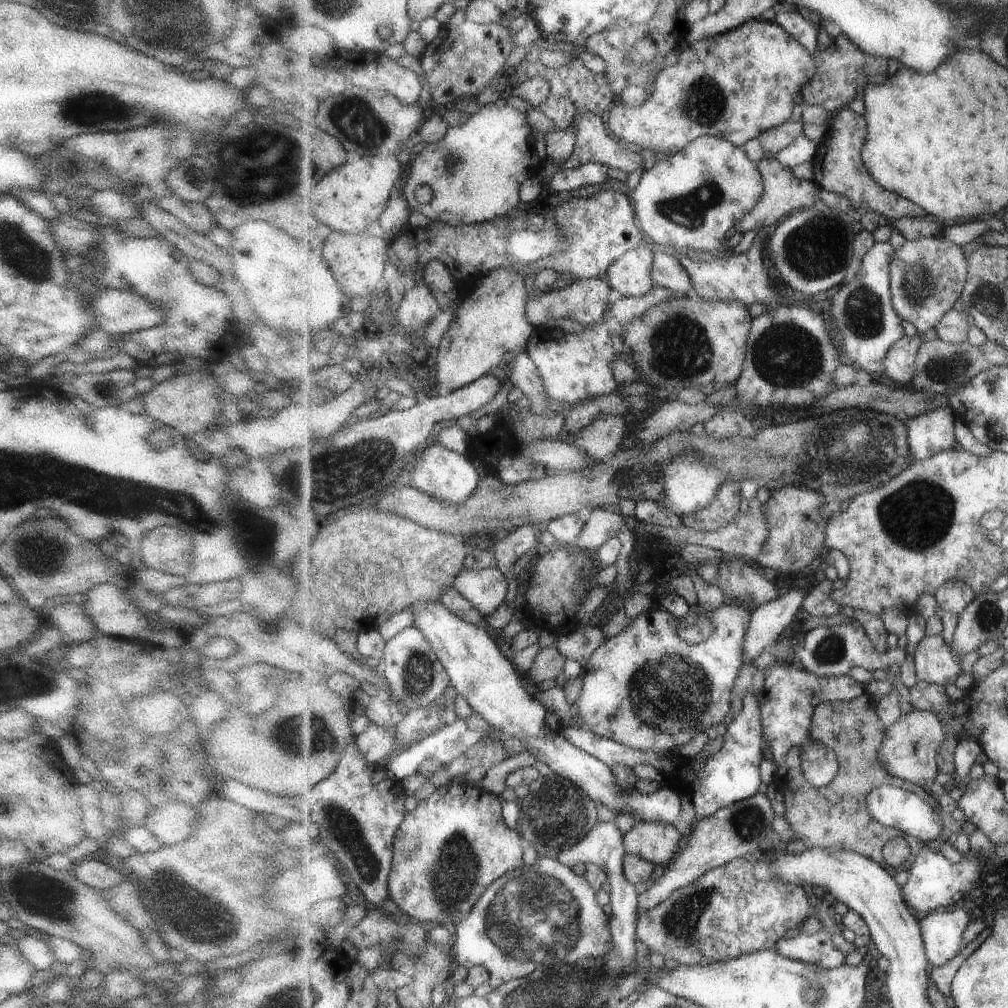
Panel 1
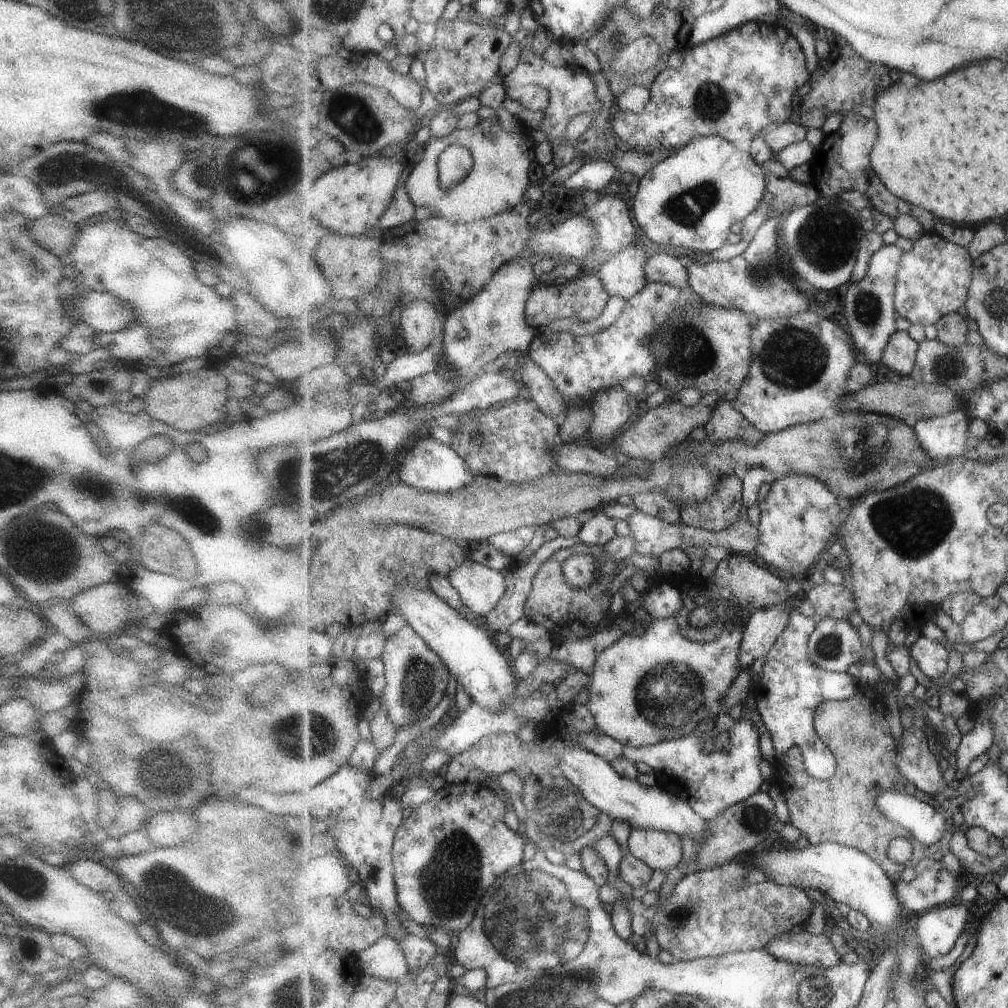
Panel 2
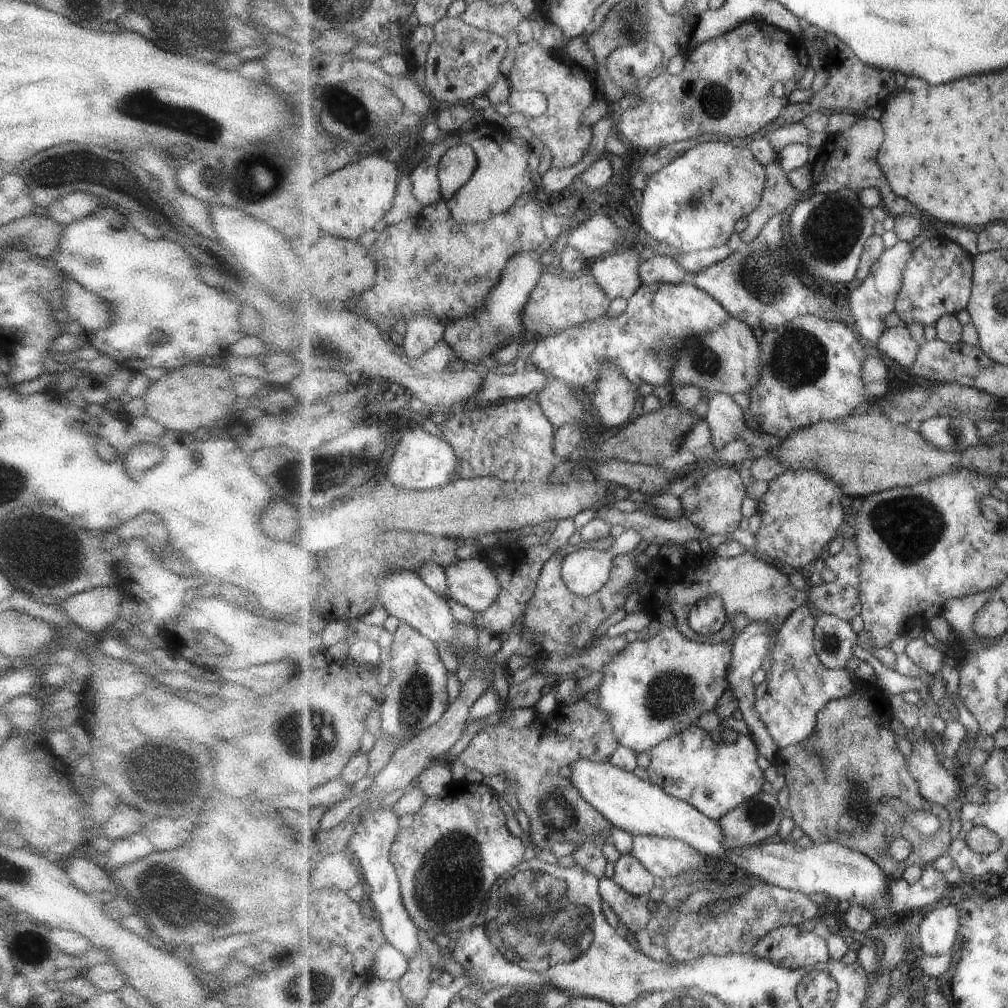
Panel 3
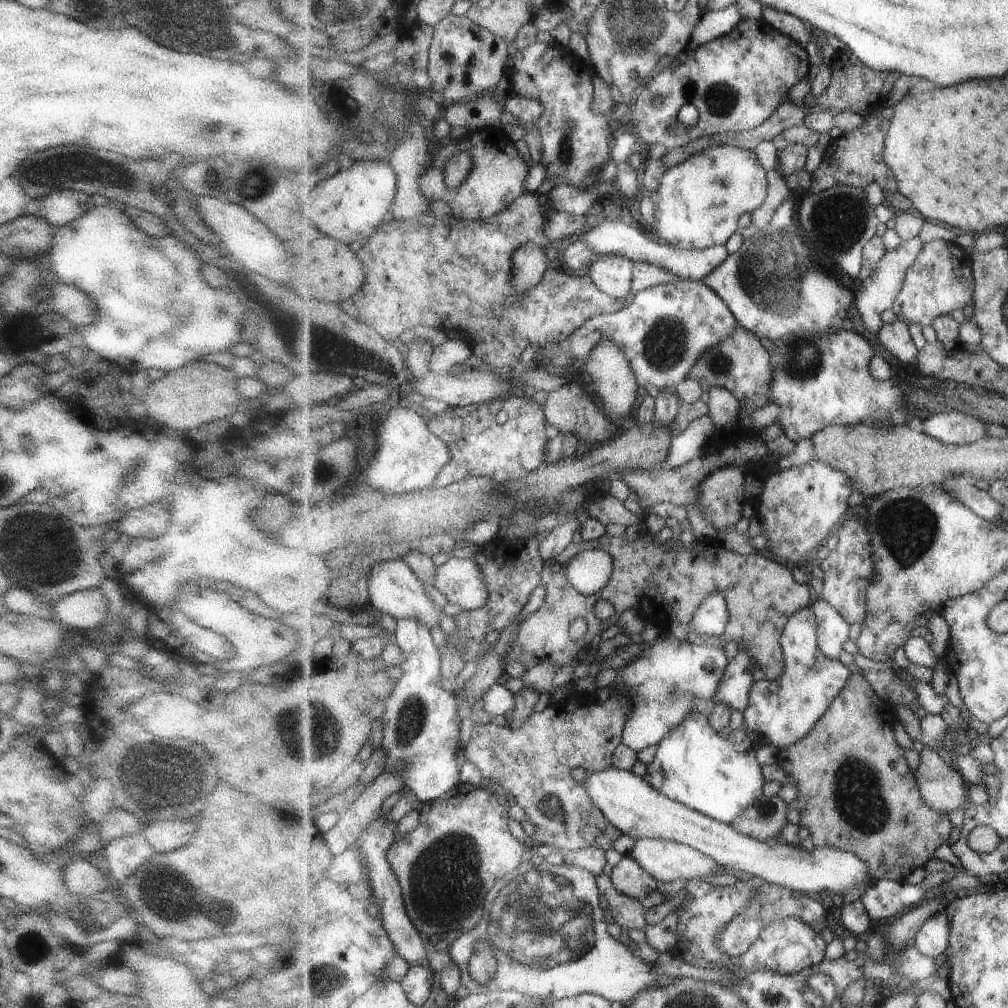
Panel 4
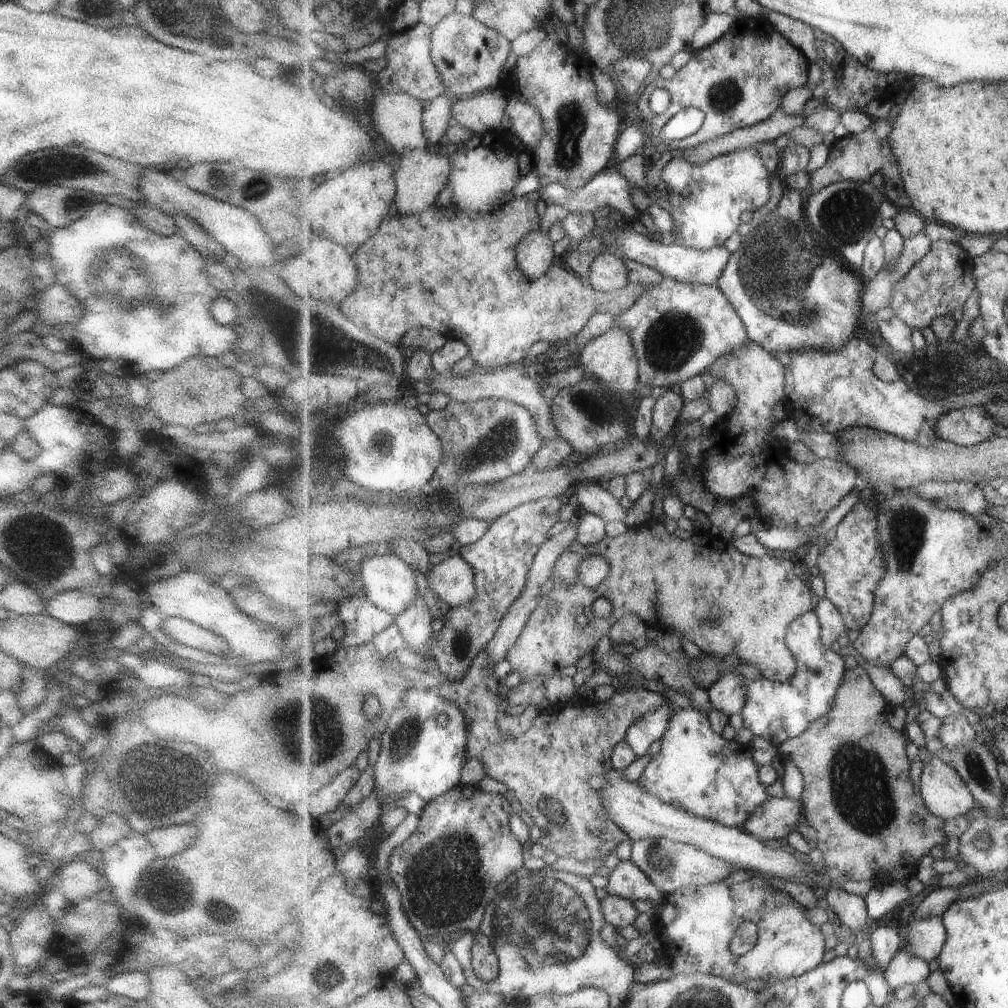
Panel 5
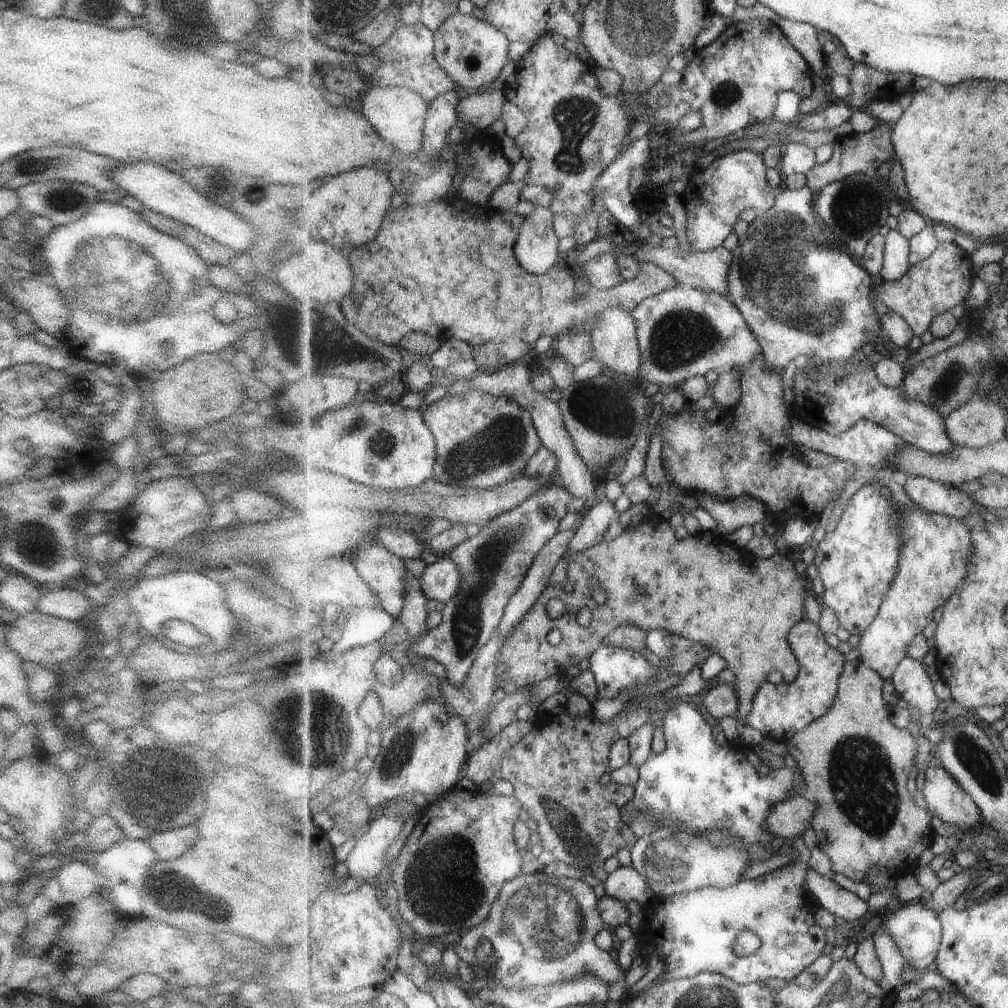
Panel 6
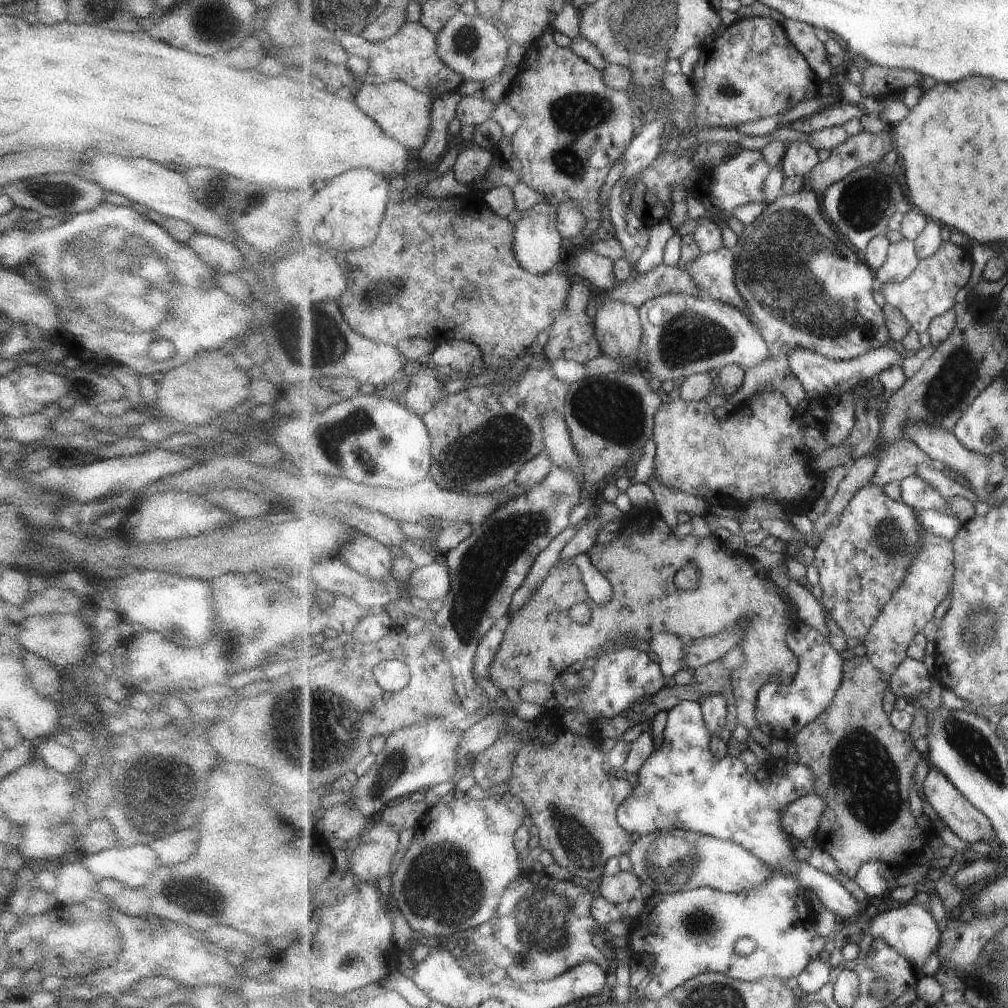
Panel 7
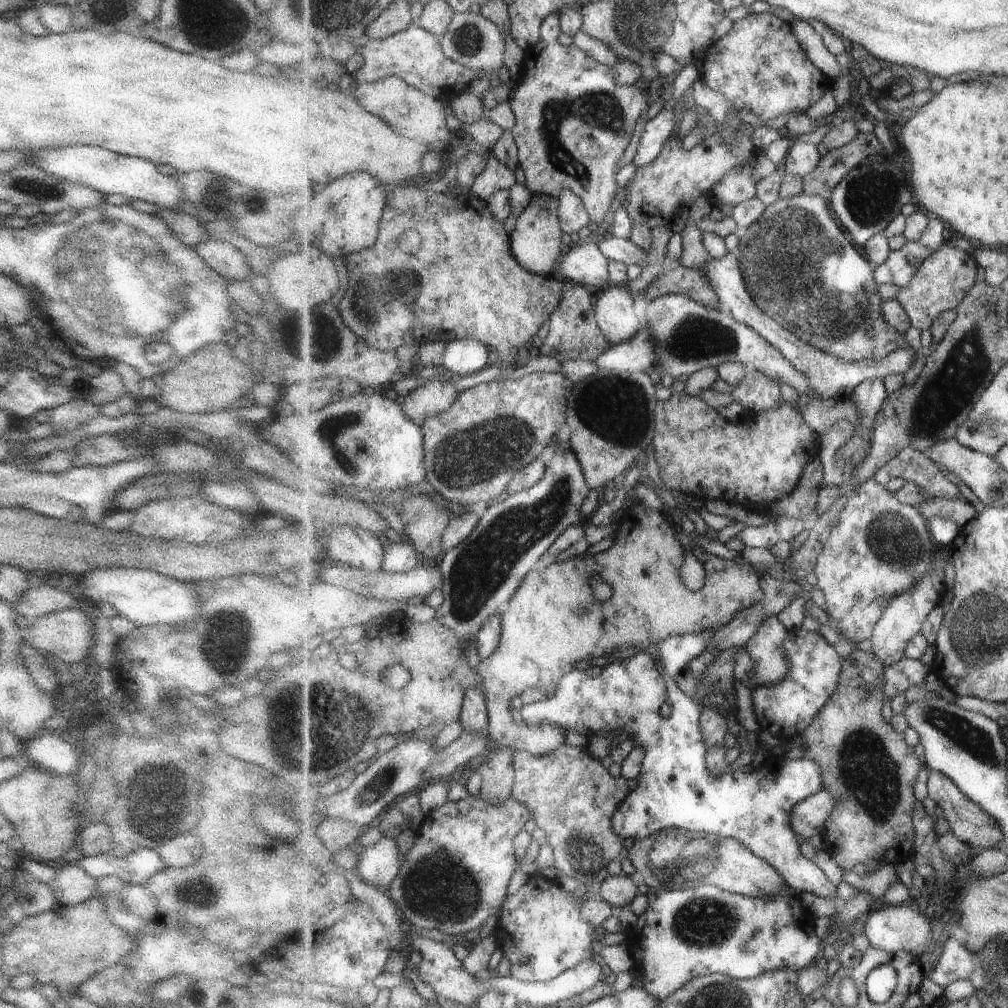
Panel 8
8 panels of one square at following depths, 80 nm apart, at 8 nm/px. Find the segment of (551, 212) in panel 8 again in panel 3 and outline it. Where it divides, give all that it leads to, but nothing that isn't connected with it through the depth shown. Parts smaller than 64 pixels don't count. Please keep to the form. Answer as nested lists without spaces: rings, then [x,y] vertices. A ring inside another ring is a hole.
[[[537,251],[516,254],[507,264],[501,282],[495,286],[495,290],[487,298],[485,306],[475,314],[475,318],[457,319],[446,326],[443,340],[455,349],[458,358],[463,360],[466,366],[478,367],[477,362],[483,356],[496,354],[497,349],[509,343],[516,343],[518,346],[526,337],[522,312],[526,308],[525,304],[529,302],[529,296],[537,288],[543,272],[544,265],[541,264],[541,255]]]

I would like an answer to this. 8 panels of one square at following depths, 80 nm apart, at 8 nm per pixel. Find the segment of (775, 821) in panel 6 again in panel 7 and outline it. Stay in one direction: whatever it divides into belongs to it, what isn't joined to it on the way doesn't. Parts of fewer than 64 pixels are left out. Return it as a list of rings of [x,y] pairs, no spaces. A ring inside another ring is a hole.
[[[819,793],[805,795],[783,809],[782,827],[792,838],[801,841],[816,839],[820,822],[828,808],[827,799]]]

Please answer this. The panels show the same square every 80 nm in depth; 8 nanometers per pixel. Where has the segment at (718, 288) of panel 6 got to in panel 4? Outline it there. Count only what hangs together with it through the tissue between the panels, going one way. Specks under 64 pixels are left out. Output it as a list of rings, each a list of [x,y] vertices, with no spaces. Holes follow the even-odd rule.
[[[605,219],[598,226],[591,227],[586,233],[581,233],[579,238],[591,247],[599,256],[601,255],[621,255],[634,261],[654,264],[659,268],[672,272],[681,279],[691,279],[692,281],[702,281],[714,270],[717,270],[730,255],[724,245],[715,245],[709,249],[680,249],[678,246],[669,243],[659,244],[651,240],[643,230],[624,224],[621,220]]]

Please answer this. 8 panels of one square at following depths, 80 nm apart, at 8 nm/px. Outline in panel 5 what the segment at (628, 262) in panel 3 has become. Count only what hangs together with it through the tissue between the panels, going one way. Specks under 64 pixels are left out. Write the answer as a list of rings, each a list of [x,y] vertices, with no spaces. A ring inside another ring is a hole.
[[[610,250],[601,253],[590,266],[589,281],[600,291],[622,289],[630,282],[623,257]]]

